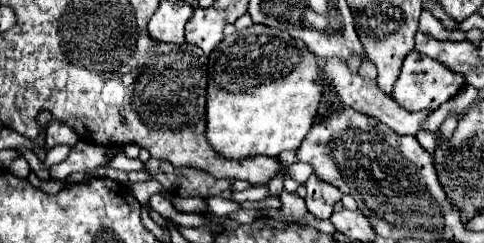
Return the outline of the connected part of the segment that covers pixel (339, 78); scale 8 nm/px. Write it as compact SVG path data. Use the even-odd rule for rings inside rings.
M328 58L328 60L324 62L324 66L322 66L322 72L324 72L324 76L328 78L328 82L332 82L332 84L336 86L336 92L340 94L340 98L342 98L344 104L352 106L354 110L358 110L358 112L362 112L362 114L368 114L368 116L384 122L386 126L390 126L390 128L392 128L394 132L398 132L398 134L412 134L412 136L416 136L416 134L422 130L422 124L424 124L424 122L428 120L428 116L432 114L432 110L422 110L422 112L408 112L408 110L404 110L398 102L392 102L392 98L386 96L386 94L376 86L376 82L370 82L370 80L366 80L364 76L350 72L346 60L342 60L342 58Z

